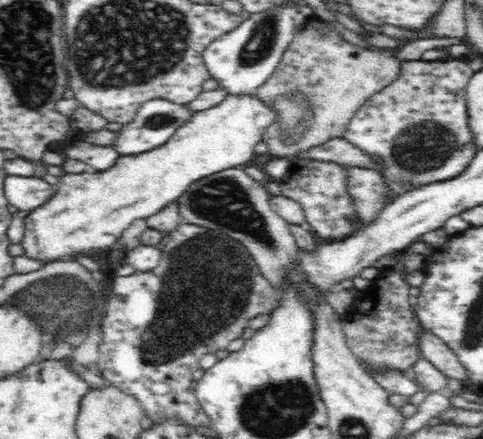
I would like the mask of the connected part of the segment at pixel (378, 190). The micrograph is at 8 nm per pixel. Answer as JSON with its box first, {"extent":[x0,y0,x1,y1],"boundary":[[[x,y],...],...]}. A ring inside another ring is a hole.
{"extent":[344,165,388,224],"boundary":[[[344,165],[348,171],[346,187],[352,196],[354,209],[363,224],[374,221],[388,200],[388,188],[378,170]]]}

